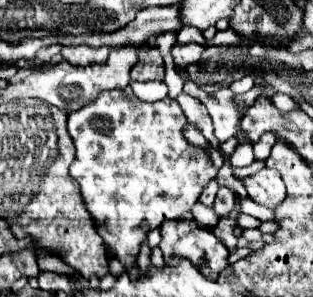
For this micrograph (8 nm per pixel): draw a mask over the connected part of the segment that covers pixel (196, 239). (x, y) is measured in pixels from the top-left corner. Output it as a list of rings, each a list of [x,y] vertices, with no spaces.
[[[172,220],[160,226],[166,264],[174,264],[180,258],[188,258],[206,278],[216,280],[226,266],[228,248],[208,228],[196,226],[194,220]]]

